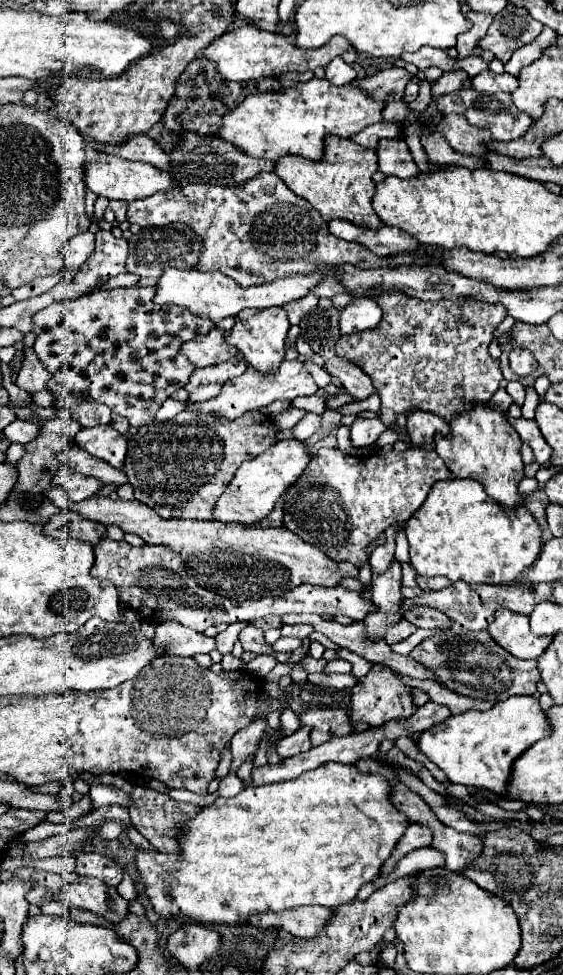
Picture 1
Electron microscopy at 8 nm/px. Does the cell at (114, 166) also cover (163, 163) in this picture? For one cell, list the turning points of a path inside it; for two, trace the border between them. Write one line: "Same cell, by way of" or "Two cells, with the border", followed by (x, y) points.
Two cells, with the border (105, 153), (116, 155), (117, 157), (122, 157), (123, 159), (129, 161), (142, 161), (154, 165), (157, 169), (160, 169), (161, 171), (170, 172)

